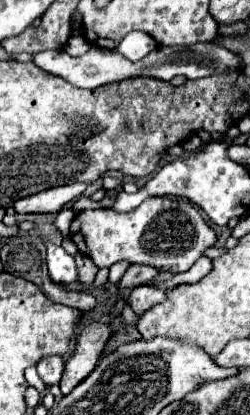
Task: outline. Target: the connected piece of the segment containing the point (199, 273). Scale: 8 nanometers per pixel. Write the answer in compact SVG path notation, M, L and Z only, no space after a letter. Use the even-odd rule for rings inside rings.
M201 257L187 273L179 273L179 275L173 275L171 279L161 283L150 283L151 286L155 286L159 289L166 290L181 283L197 283L199 279L203 279L209 271L213 269L213 261L209 257Z

